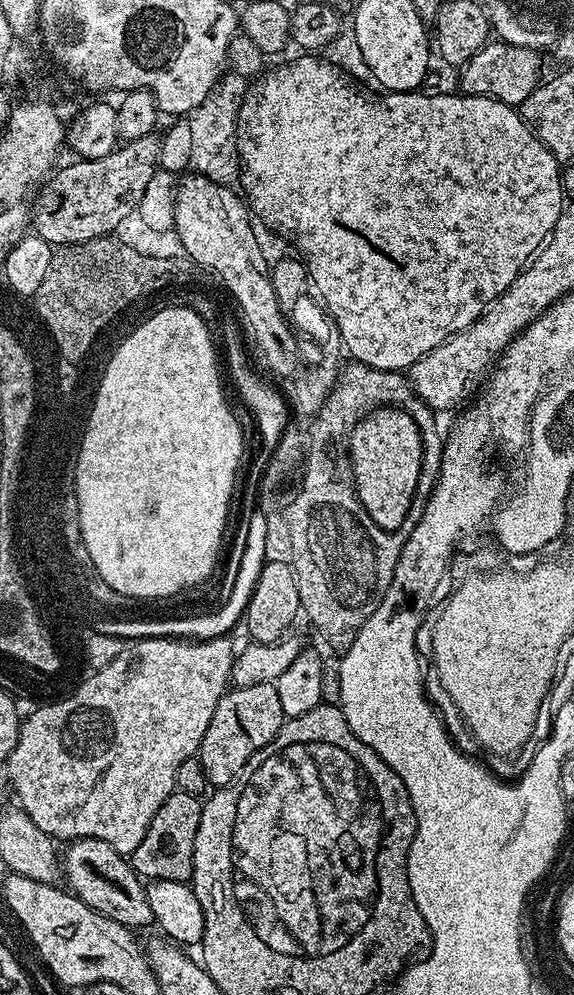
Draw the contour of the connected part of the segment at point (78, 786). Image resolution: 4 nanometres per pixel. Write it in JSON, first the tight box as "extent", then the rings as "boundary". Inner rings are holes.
{"extent":[6,636,234,854],"boundary":[[[219,636],[211,642],[189,642],[184,638],[161,638],[159,640],[136,640],[129,643],[120,651],[108,666],[99,671],[94,678],[82,685],[75,685],[73,692],[65,700],[56,700],[53,704],[41,703],[34,710],[34,714],[22,720],[18,742],[12,753],[8,755],[6,767],[8,767],[8,780],[16,791],[19,807],[47,836],[57,841],[71,842],[80,839],[101,839],[108,842],[114,850],[123,854],[131,854],[136,849],[138,842],[146,838],[146,830],[158,814],[158,806],[166,802],[171,792],[177,791],[176,775],[178,766],[186,762],[186,758],[197,755],[200,751],[200,743],[206,734],[206,726],[210,726],[210,718],[214,718],[214,710],[218,706],[221,696],[229,691],[232,679],[232,662],[234,648],[228,645],[228,636]]]}

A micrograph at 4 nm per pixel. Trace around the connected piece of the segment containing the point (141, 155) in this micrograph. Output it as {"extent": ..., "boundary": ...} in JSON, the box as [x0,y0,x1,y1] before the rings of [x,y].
{"extent":[30,134,160,246],"boundary":[[[153,134],[121,143],[110,154],[106,154],[106,158],[73,159],[73,164],[66,165],[64,169],[61,167],[35,193],[30,221],[35,235],[40,236],[46,243],[53,246],[63,246],[66,244],[81,244],[99,236],[115,233],[115,228],[131,212],[133,215],[139,209],[142,193],[146,191],[150,178],[154,178],[154,174],[158,171],[159,158],[160,136]]]}

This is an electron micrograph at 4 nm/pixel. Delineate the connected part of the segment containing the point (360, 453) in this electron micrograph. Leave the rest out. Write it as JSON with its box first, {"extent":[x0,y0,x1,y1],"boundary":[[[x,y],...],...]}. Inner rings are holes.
{"extent":[349,407,423,532],"boundary":[[[380,407],[357,423],[349,444],[356,496],[378,526],[388,532],[399,531],[406,523],[421,468],[423,448],[416,422],[400,408]]]}

